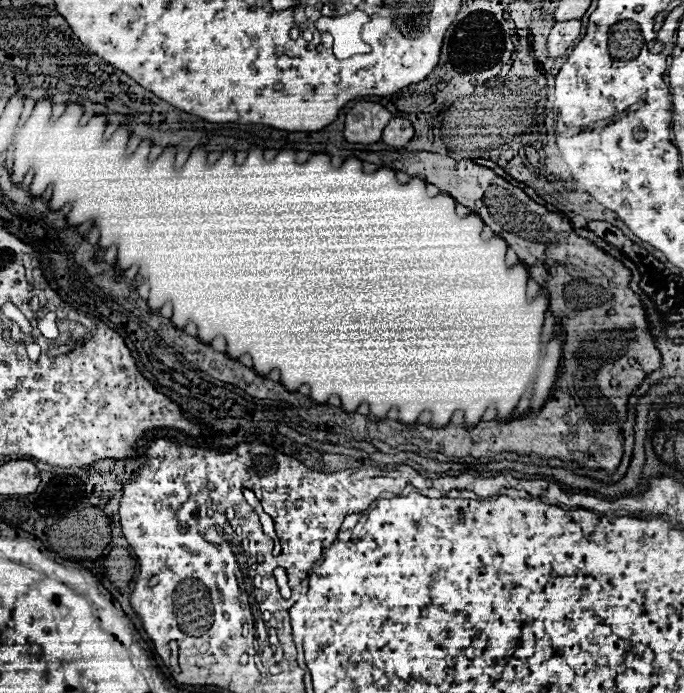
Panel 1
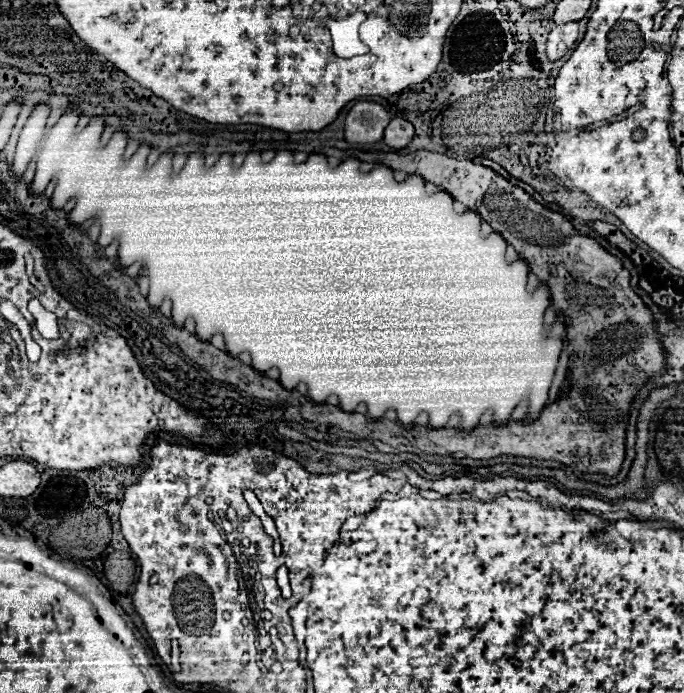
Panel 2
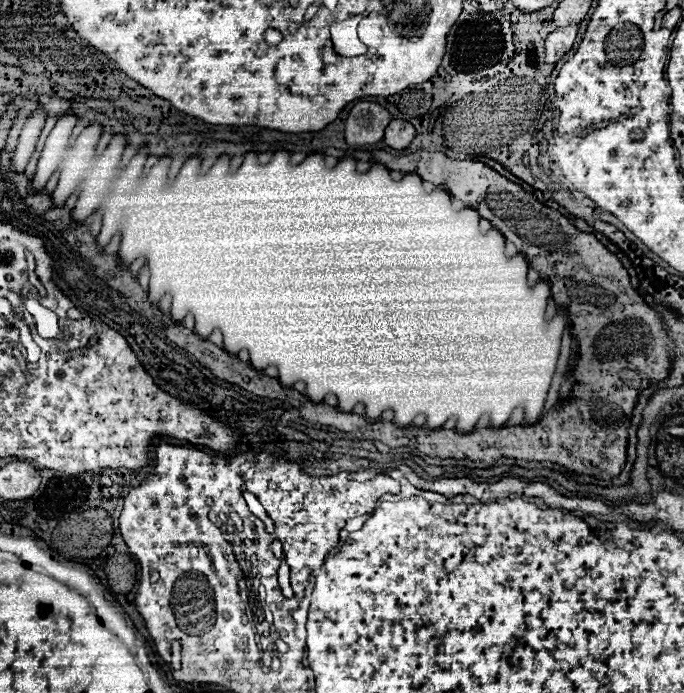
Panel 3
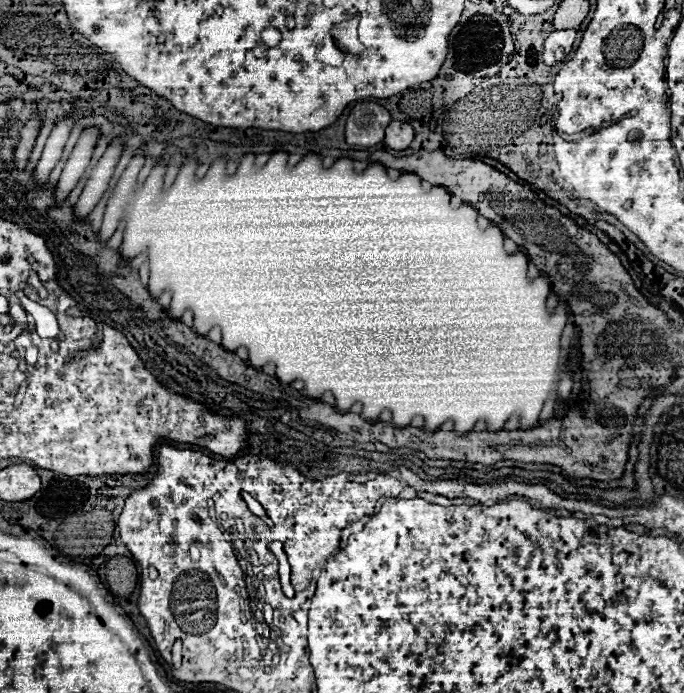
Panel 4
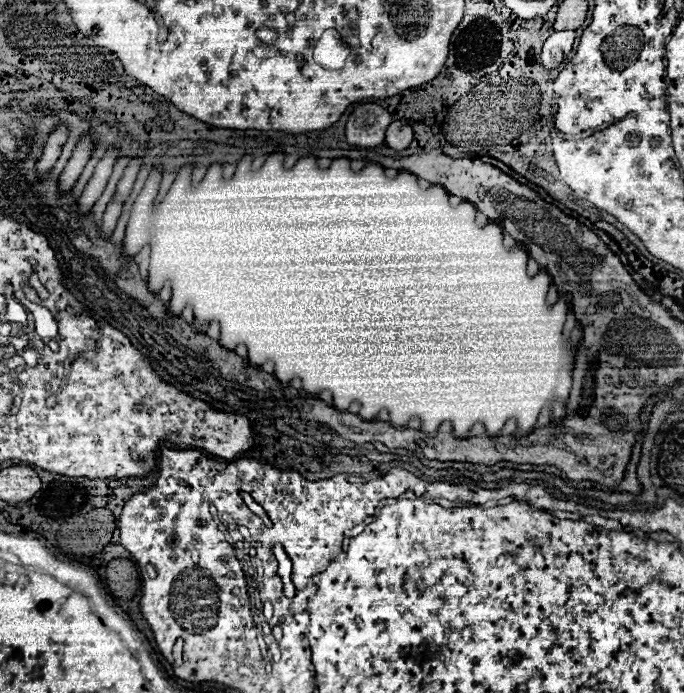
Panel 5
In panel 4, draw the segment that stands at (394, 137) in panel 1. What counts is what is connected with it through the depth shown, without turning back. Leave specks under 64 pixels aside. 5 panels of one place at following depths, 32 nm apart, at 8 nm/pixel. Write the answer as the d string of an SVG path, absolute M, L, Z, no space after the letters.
M392 120L390 126L386 128L386 146L394 148L394 150L404 150L410 146L410 142L414 140L414 130L410 124L400 122L400 120Z

